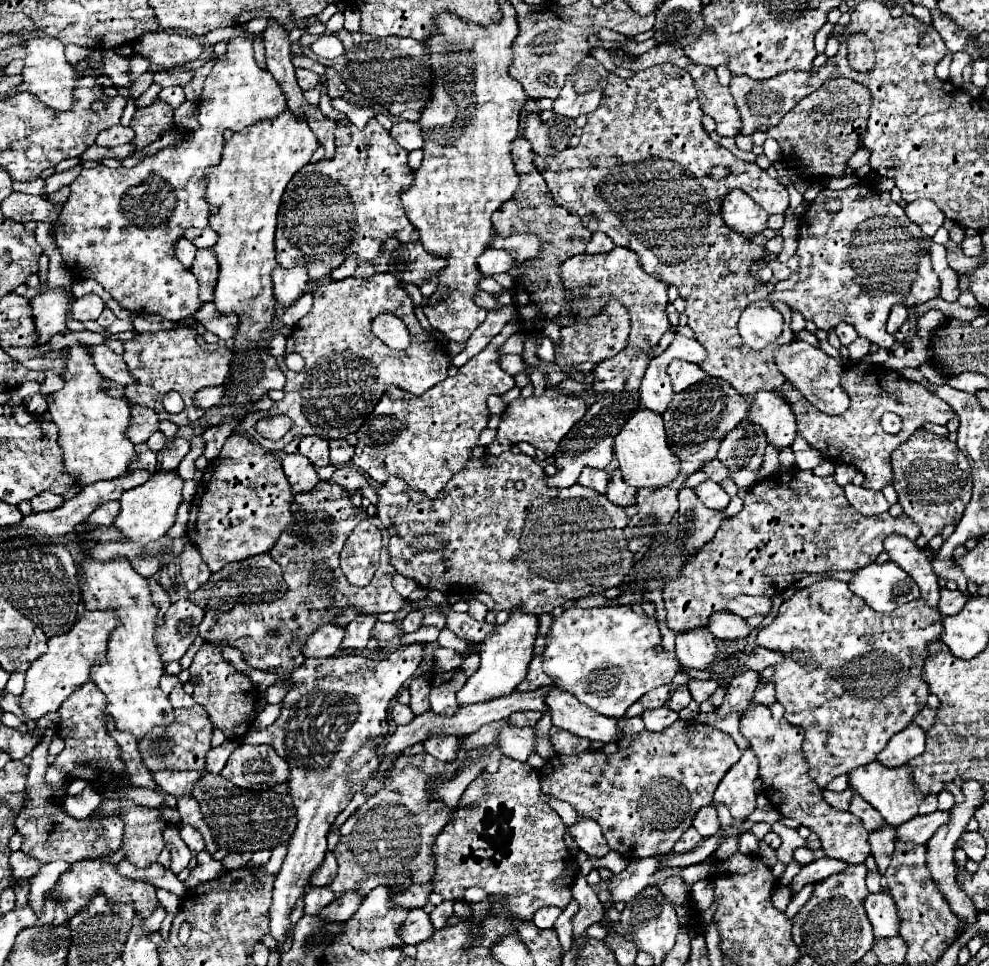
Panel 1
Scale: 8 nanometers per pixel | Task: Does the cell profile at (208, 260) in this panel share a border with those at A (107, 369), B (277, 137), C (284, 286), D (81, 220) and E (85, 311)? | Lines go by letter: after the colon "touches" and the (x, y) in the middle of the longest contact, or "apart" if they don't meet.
A: apart
B: touches (217, 272)
C: apart
D: touches (197, 285)
E: apart

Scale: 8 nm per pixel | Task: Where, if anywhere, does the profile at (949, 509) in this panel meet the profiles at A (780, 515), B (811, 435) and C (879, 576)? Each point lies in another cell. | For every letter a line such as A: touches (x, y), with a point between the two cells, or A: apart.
A: touches (916, 524)
B: touches (895, 448)
C: apart

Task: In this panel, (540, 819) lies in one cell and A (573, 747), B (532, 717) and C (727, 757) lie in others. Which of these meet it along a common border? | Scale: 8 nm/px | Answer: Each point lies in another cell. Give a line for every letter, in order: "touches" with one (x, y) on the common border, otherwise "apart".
A: apart
B: apart
C: touches (539, 784)

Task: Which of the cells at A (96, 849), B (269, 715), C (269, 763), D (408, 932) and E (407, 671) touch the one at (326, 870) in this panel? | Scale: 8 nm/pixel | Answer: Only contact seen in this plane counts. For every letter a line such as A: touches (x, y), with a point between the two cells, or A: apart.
A: apart
B: apart
C: apart
D: apart
E: touches (316, 868)

